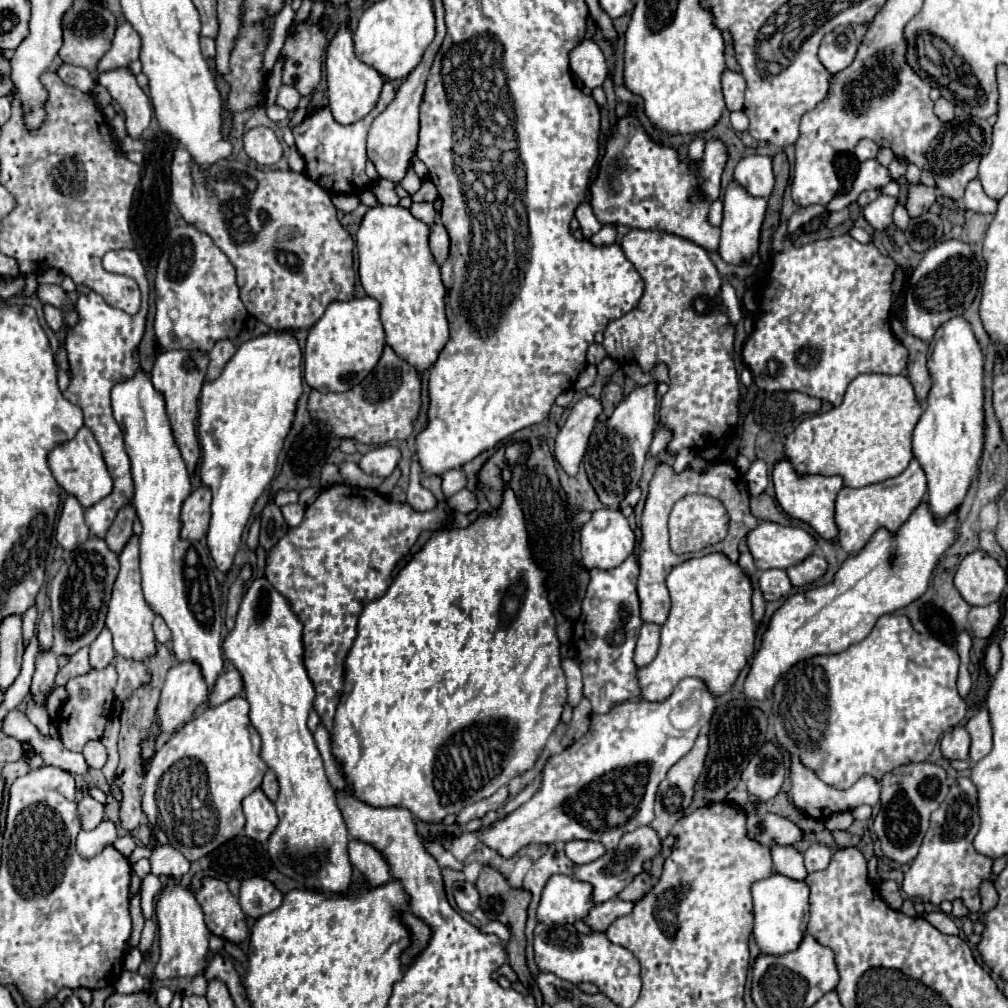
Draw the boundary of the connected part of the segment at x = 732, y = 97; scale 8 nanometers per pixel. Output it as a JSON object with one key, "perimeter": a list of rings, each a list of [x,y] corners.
{"perimeter":[[[725,70],[723,74],[723,96],[725,96],[725,104],[729,110],[743,110],[743,98],[745,98],[745,78],[737,72]]]}

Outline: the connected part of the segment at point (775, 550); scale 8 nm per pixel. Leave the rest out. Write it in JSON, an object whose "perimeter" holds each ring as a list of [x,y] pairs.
{"perimeter":[[[761,522],[747,534],[747,546],[755,558],[757,570],[787,570],[809,558],[817,548],[817,540],[803,528]]]}

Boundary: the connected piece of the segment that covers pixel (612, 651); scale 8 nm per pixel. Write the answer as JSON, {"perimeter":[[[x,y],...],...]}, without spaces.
{"perimeter":[[[633,554],[617,568],[611,568],[611,570],[593,568],[591,570],[591,582],[587,588],[587,596],[583,600],[583,612],[575,624],[577,640],[573,640],[573,646],[577,652],[575,658],[579,658],[579,666],[583,672],[583,684],[585,684],[583,694],[591,700],[595,714],[605,714],[615,704],[641,696],[641,686],[637,680],[637,668],[633,664],[633,650],[635,650],[639,628],[643,624],[641,616],[639,616],[637,576],[639,576],[639,564],[637,564],[637,558]]]}

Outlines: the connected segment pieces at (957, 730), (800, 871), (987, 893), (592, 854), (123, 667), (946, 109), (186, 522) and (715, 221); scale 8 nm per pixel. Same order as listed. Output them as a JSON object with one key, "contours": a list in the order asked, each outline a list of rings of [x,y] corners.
{"contours":[[[[955,726],[941,740],[941,752],[947,760],[969,760],[971,736],[963,726]]],[[[771,846],[771,856],[773,856],[773,864],[775,870],[795,878],[795,880],[803,880],[807,876],[805,866],[803,866],[803,856],[793,848],[793,846]]],[[[985,882],[981,884],[981,914],[987,914],[989,910],[993,910],[997,906],[997,890],[991,882]]],[[[571,840],[565,844],[565,854],[571,862],[581,866],[581,864],[593,862],[599,856],[603,856],[605,846],[601,842],[593,842],[593,840]]],[[[121,656],[115,658],[115,668],[119,674],[117,686],[115,686],[115,696],[119,702],[125,702],[137,688],[147,686],[151,682],[151,674],[145,662],[133,662],[125,660]]],[[[939,98],[935,100],[935,114],[943,120],[943,122],[949,122],[953,120],[953,114],[955,114],[955,104],[945,100],[945,98]]],[[[199,486],[189,494],[181,508],[181,538],[183,540],[201,540],[209,528],[209,500],[211,492],[205,486]]],[[[715,200],[715,202],[711,202],[709,222],[713,226],[721,226],[721,220],[723,220],[723,200]]]]}

